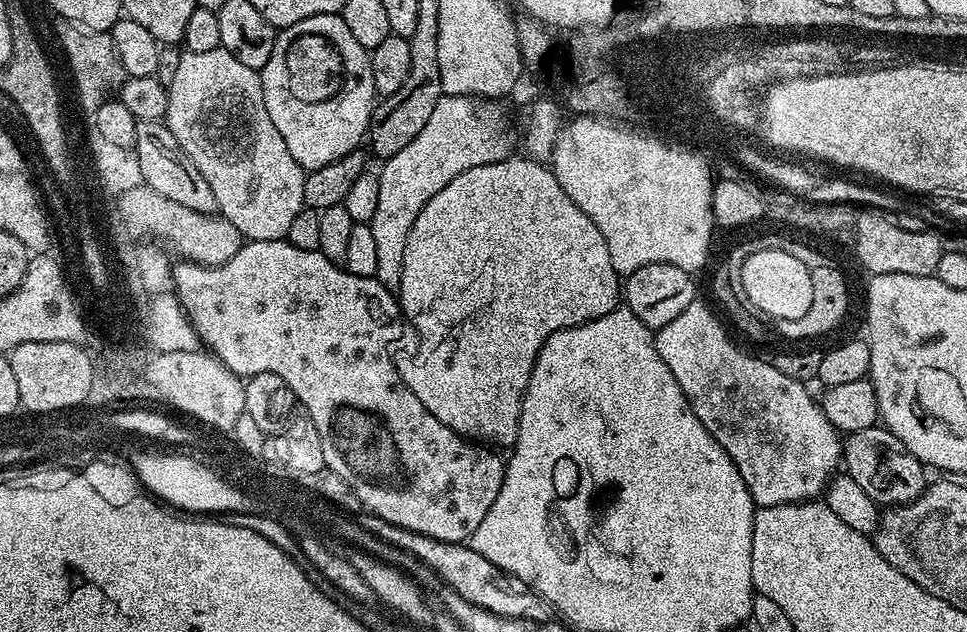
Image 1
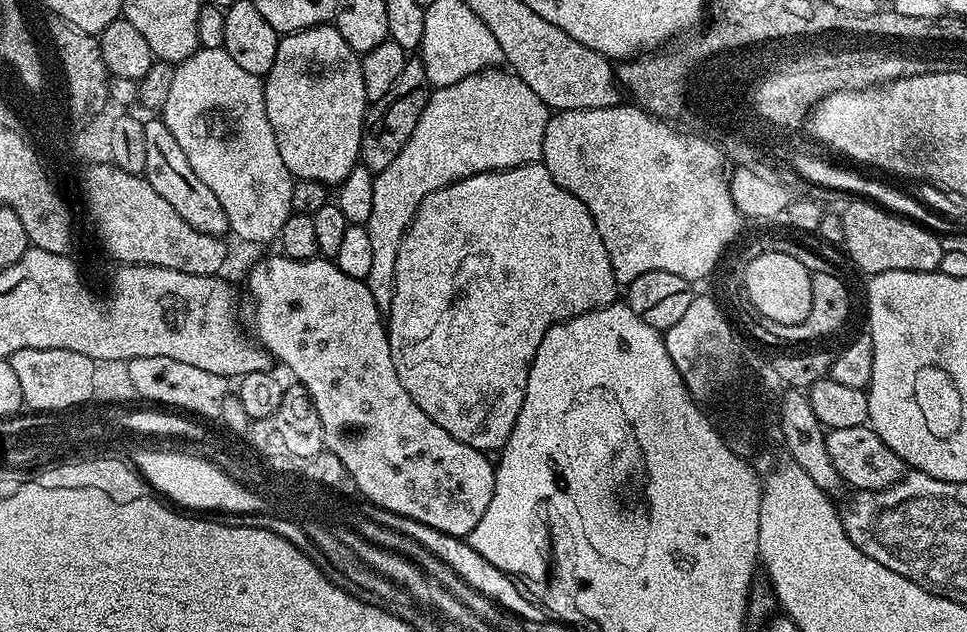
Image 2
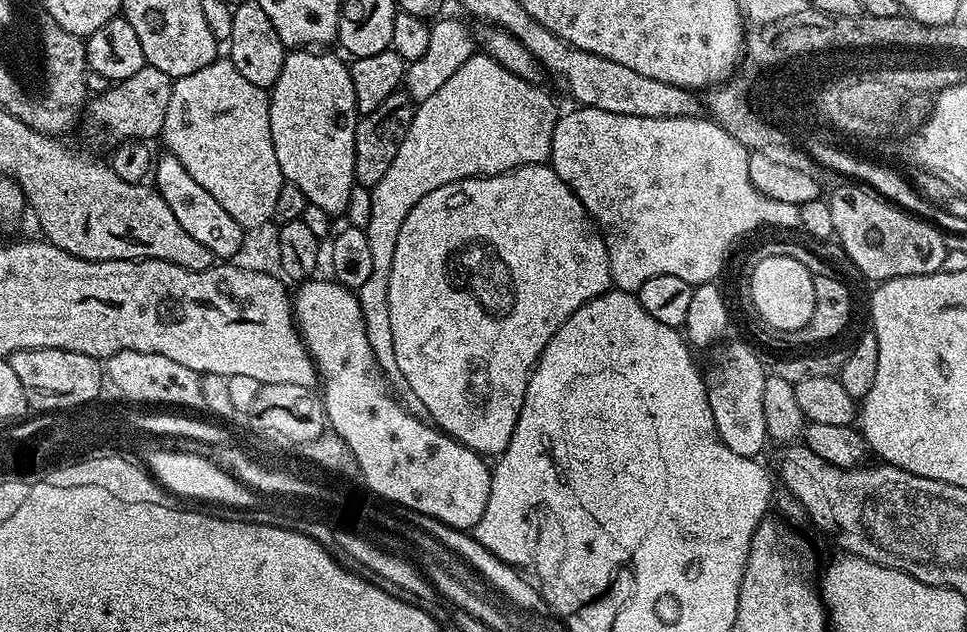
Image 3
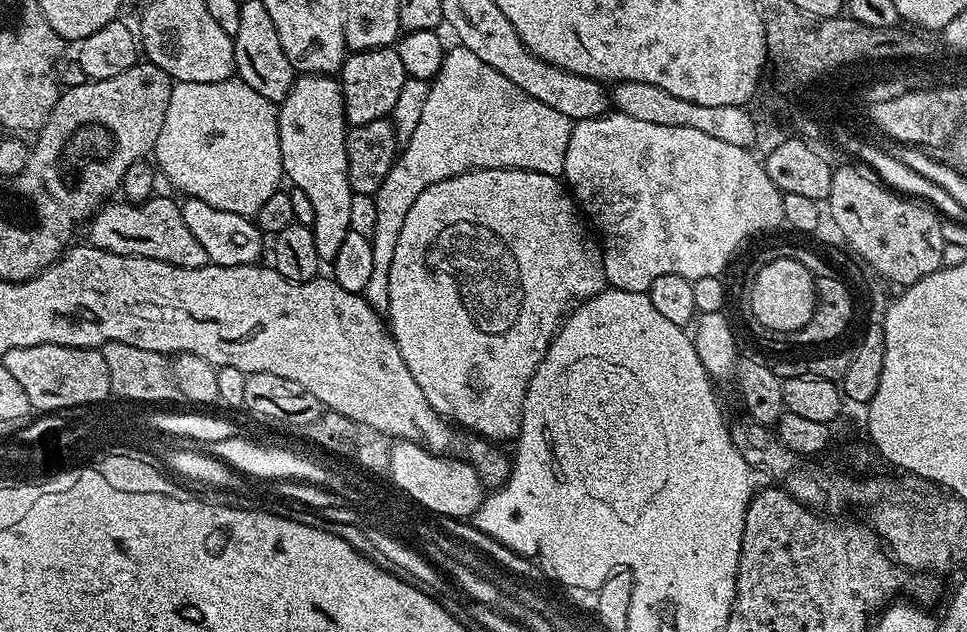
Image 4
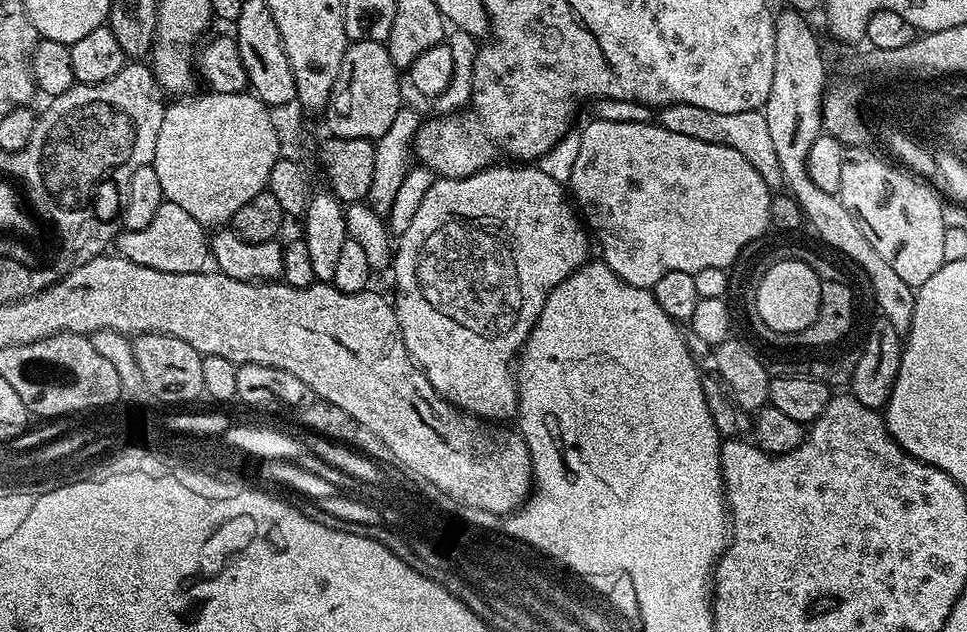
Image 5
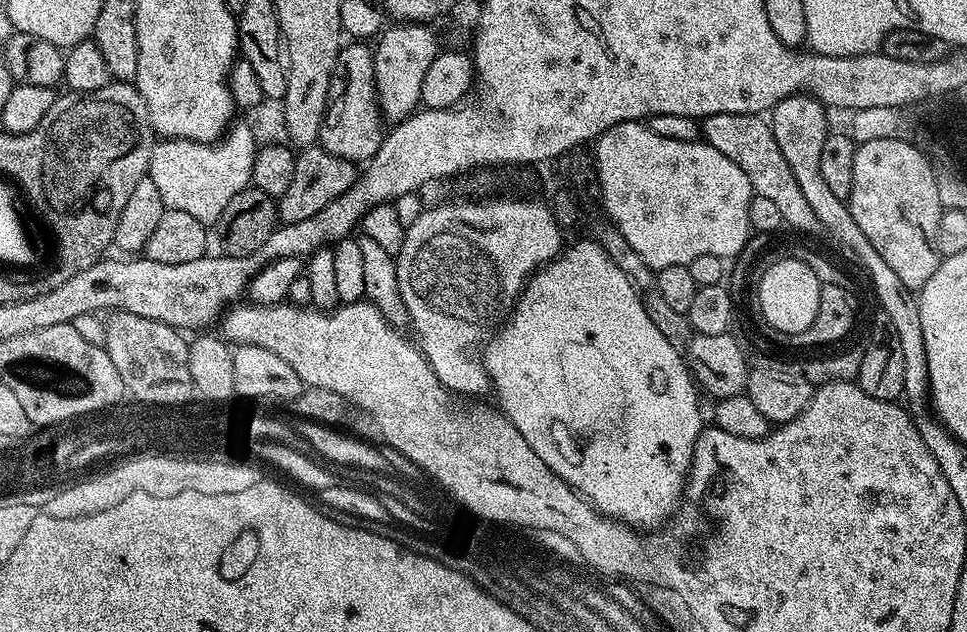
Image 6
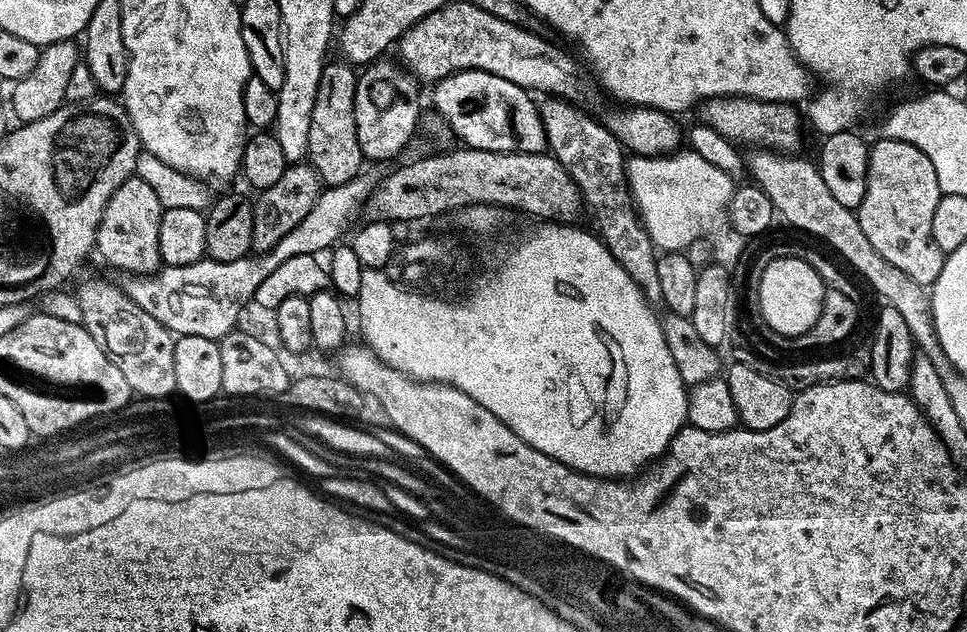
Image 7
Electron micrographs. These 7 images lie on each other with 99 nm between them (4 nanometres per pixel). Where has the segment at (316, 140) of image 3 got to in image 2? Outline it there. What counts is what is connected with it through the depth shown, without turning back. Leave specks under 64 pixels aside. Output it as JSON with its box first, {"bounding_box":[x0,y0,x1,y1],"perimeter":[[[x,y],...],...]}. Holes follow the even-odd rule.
{"bounding_box":[263,23,370,186],"perimeter":[[[331,23],[316,24],[313,28],[280,36],[274,66],[270,66],[268,75],[263,77],[264,101],[266,118],[270,118],[270,126],[278,142],[278,154],[282,154],[282,162],[295,179],[339,186],[346,174],[358,167],[364,116],[370,107],[366,86],[362,82],[360,61],[358,53]]]}

